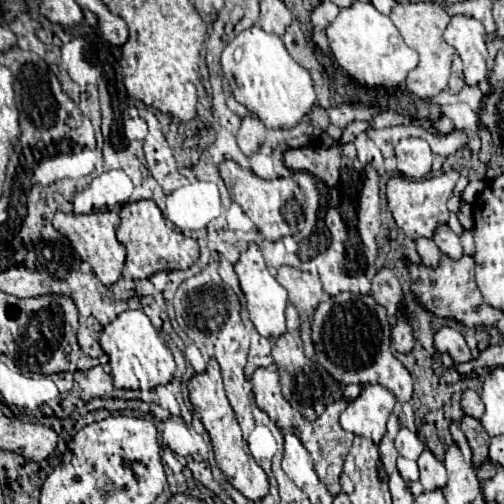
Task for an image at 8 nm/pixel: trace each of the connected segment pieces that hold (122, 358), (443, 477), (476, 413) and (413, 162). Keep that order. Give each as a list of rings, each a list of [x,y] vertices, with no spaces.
[[[122,311],[104,327],[100,345],[110,357],[114,385],[120,389],[136,389],[136,379],[140,389],[154,389],[158,385],[170,383],[174,377],[174,357],[142,311]]]
[[[428,449],[418,459],[418,467],[420,467],[420,483],[424,485],[426,491],[434,491],[434,489],[444,489],[446,487],[446,483],[448,483],[446,467]]]
[[[466,389],[462,393],[462,411],[474,419],[480,419],[482,413],[484,413],[484,405],[482,405],[482,399],[476,391],[472,389]]]
[[[410,137],[410,139],[402,139],[396,145],[396,159],[398,159],[398,171],[418,181],[430,173],[434,155],[424,139]]]

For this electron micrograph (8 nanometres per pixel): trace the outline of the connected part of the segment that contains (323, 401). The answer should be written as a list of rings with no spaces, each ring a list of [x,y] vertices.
[[[292,305],[286,307],[286,327],[288,327],[288,333],[278,337],[274,341],[274,349],[272,349],[272,357],[278,367],[278,375],[280,375],[282,393],[294,409],[298,409],[308,421],[314,421],[316,417],[320,417],[324,413],[324,409],[328,405],[342,399],[344,385],[340,381],[336,381],[320,363],[316,363],[304,355],[302,339],[300,339],[300,317]]]

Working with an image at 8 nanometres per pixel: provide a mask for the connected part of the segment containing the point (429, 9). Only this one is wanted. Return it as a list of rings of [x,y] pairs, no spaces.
[[[398,3],[392,13],[390,13],[392,23],[398,27],[404,43],[412,49],[418,51],[420,63],[418,67],[408,75],[406,85],[408,89],[422,99],[430,99],[444,91],[448,87],[448,77],[450,77],[450,65],[452,65],[452,55],[456,53],[442,37],[450,15],[442,9],[438,3]]]

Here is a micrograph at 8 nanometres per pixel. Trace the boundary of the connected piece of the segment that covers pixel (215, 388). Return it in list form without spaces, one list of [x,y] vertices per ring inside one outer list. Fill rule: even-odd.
[[[212,359],[206,367],[206,371],[202,375],[194,375],[188,381],[188,389],[190,389],[190,403],[194,405],[194,413],[200,417],[200,421],[204,423],[212,447],[214,447],[214,455],[216,455],[216,463],[222,469],[222,473],[226,475],[228,483],[238,489],[244,497],[248,497],[250,501],[260,501],[268,495],[270,491],[270,483],[268,477],[264,473],[262,467],[256,465],[254,457],[248,453],[248,447],[242,439],[242,431],[238,427],[238,421],[234,417],[234,411],[228,403],[228,397],[224,393],[224,383],[222,383],[222,375],[220,375],[220,367],[218,363]]]

